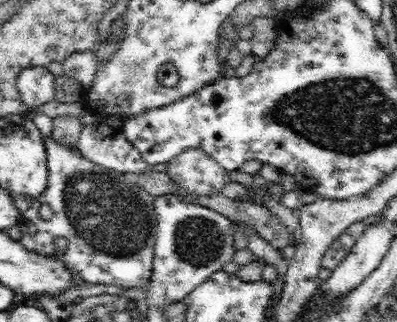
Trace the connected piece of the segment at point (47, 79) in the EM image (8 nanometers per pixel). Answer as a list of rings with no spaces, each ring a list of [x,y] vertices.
[[[35,66],[23,69],[16,86],[23,103],[33,109],[55,99],[58,81],[48,68]]]

